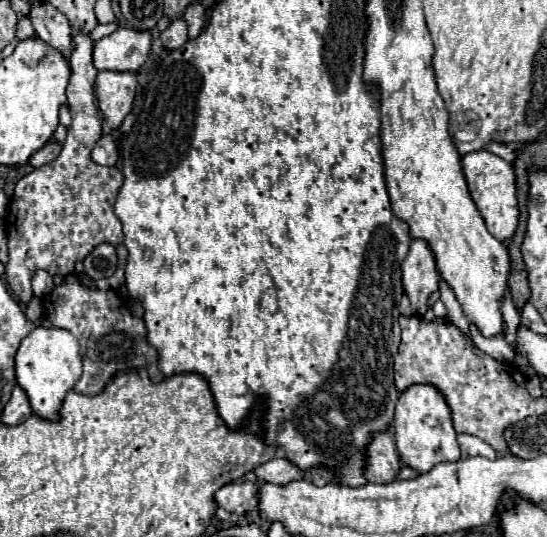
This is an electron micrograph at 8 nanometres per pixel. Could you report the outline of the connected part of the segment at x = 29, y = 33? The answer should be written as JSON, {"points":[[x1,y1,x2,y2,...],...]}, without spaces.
{"points":[[27,17,19,19,17,37,19,37,19,39,35,39,35,29,33,29,33,25,31,25,31,21,29,21]]}

